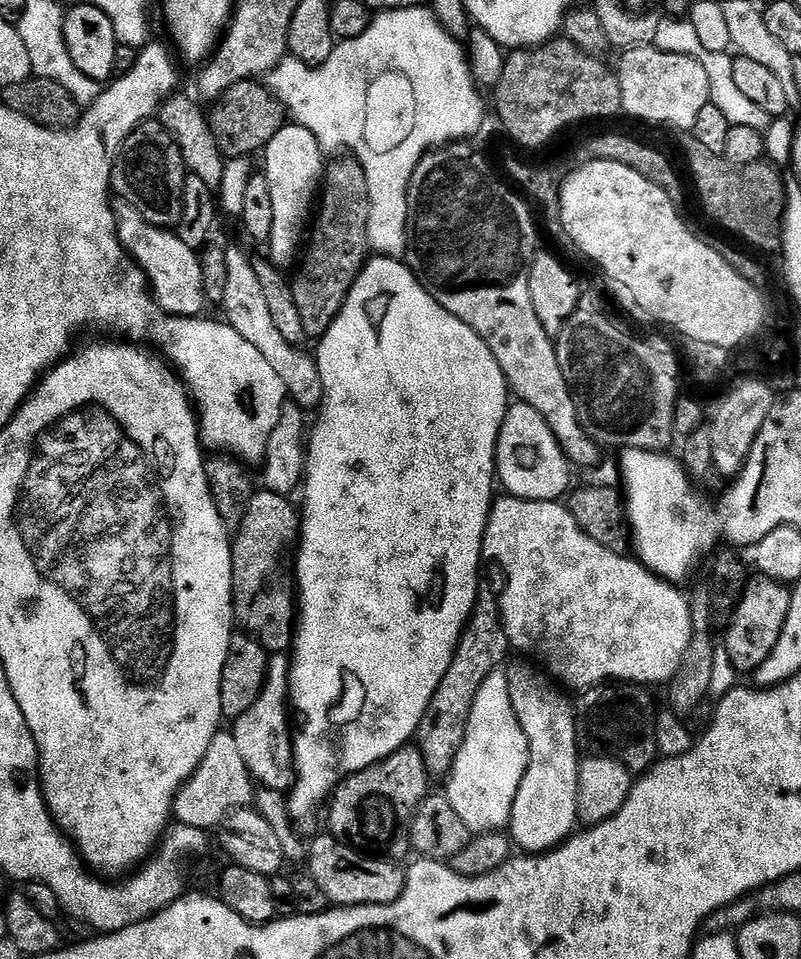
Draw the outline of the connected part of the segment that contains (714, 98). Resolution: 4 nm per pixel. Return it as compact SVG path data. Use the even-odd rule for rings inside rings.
M661 17L658 24L656 38L653 47L662 50L663 53L683 54L684 56L694 58L703 70L706 72L706 78L710 81L710 102L722 111L726 120L734 125L747 126L751 129L767 131L772 118L764 110L754 105L750 98L744 97L739 92L738 86L734 81L734 58L728 53L716 54L714 51L707 50L706 46L699 41L698 34L695 33L694 26L684 18Z

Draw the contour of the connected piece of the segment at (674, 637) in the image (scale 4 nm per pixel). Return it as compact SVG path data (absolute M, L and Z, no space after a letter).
M507 494L501 495L501 497L501 500L499 497L492 501L492 513L488 515L488 525L484 531L483 559L487 563L489 560L490 563L497 564L500 567L501 574L504 575L504 589L499 589L498 599L509 645L515 651L517 648L520 654L525 657L543 665L547 675L559 681L565 689L576 688L575 690L583 690L585 688L594 688L597 684L605 682L631 682L645 686L653 686L652 684L667 685L678 670L678 666L690 646L692 606L689 597L687 595L683 596L676 589L679 587L675 583L661 580L660 577L655 576L640 563L639 559L628 554L611 552L606 550L606 546L598 546L598 542L594 542L594 538L590 538L580 529L578 522L572 517L572 513L568 511L563 503L554 500L523 500L517 496Z

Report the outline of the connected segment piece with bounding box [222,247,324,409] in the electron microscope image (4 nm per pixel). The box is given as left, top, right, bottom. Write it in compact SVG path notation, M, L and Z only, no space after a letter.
M229 247L226 251L226 294L222 311L223 319L250 346L255 346L262 353L262 358L274 366L274 371L278 373L278 378L282 378L284 391L289 397L292 396L301 404L299 407L315 409L319 405L321 397L324 396L324 387L318 374L318 366L311 355L308 356L303 351L303 347L286 342L282 334L274 327L274 321L270 319L270 309L266 307L266 298L262 294L262 284L258 282L256 267L253 259L248 258L247 254L240 248Z

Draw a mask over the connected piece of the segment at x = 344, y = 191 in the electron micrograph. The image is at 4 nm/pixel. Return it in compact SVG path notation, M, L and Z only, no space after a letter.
M354 158L333 160L336 161L333 164L331 161L324 173L322 191L318 196L318 207L314 212L314 223L310 228L310 239L307 241L302 263L295 269L296 277L293 275L290 280L294 302L298 305L298 315L302 318L302 327L308 338L319 338L328 333L358 274L370 259L370 194L366 186L364 167Z

